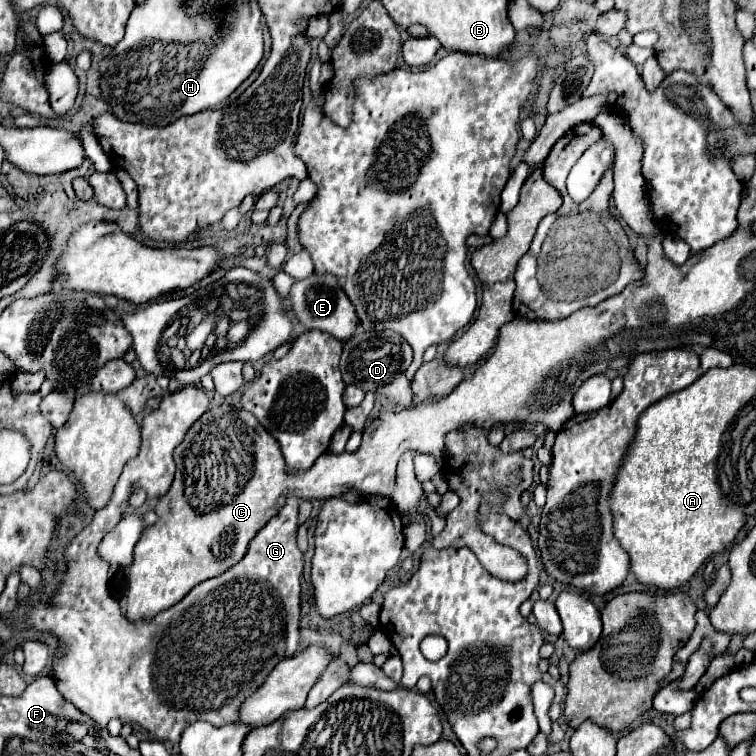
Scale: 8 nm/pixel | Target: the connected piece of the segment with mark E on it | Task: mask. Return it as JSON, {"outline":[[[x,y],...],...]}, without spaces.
{"outline":[[[312,273],[310,277],[296,281],[290,289],[290,303],[292,309],[298,317],[298,321],[306,327],[306,329],[320,329],[330,333],[332,337],[336,337],[338,341],[348,341],[356,329],[358,317],[354,313],[354,305],[348,299],[348,295],[342,291],[338,279],[334,275],[318,275]]]}

